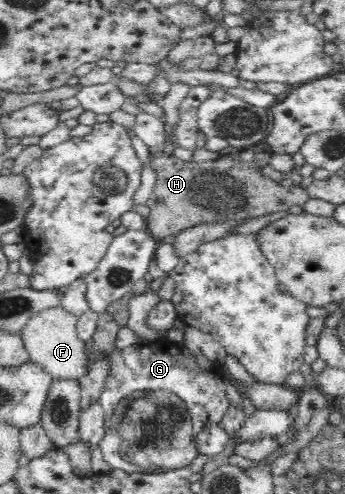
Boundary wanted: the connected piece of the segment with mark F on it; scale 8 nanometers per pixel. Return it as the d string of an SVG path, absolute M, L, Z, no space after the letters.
M64 307L44 309L30 317L28 324L21 329L21 338L29 352L29 360L46 371L53 381L78 381L88 374L93 359L90 344L79 339L77 331L78 317Z

